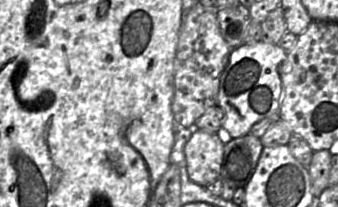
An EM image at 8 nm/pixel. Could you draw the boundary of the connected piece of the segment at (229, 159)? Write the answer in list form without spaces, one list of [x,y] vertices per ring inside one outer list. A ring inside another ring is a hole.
[[[250,133],[232,138],[224,145],[220,178],[245,187],[255,172],[263,147],[260,138]]]

